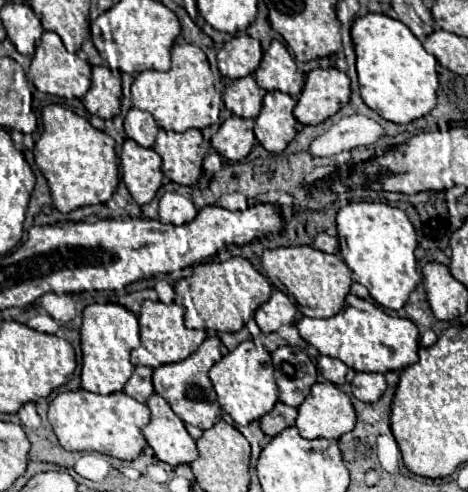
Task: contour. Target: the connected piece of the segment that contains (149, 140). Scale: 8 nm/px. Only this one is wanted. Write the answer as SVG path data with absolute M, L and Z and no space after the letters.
M130 108L128 116L124 118L124 130L126 130L128 138L136 140L144 148L152 148L156 134L158 134L158 126L156 126L152 114L138 110L138 108Z

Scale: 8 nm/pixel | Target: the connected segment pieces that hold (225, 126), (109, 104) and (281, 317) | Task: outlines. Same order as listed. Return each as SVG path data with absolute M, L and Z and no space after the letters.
M230 116L212 136L214 150L230 162L244 160L256 144L254 124L254 119Z
M92 66L92 86L84 96L84 106L92 116L114 118L120 114L122 88L119 78L106 66Z
M274 290L270 300L256 310L254 320L260 326L262 332L276 332L284 324L294 324L296 318L296 306L294 302L280 290Z

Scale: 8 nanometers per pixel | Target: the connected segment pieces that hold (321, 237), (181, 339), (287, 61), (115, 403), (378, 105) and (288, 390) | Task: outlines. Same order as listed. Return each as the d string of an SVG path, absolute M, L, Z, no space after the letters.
M320 232L314 240L314 246L322 252L328 252L328 254L336 254L338 252L338 240L334 236L328 236L326 232Z
M148 300L142 304L139 315L140 340L146 351L132 351L131 362L134 366L142 364L148 368L158 368L164 364L180 362L188 358L206 338L204 330L190 330L184 326L184 308L178 304L162 304Z
M274 40L270 48L264 52L258 70L254 72L254 78L260 88L280 90L294 98L298 98L298 92L302 92L302 86L304 86L304 74L300 72L300 88L298 88L296 62L288 54L286 46L278 40Z
M80 388L74 392L60 392L48 404L48 420L64 450L88 450L102 452L118 460L134 460L146 446L142 428L150 422L150 410L146 404L124 392L102 396Z
M366 14L354 20L352 24L352 42L356 50L356 70L360 80L360 94L366 106L378 112L384 120L396 124L408 124L416 118L426 116L436 106L436 88L438 88L438 74L436 74L436 58L424 50L420 40L404 26L400 20L394 20L386 14Z
M280 346L272 352L278 400L288 406L300 406L316 382L316 366L302 350Z

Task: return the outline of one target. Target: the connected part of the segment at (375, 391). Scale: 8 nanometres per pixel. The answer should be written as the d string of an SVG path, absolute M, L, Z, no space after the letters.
M356 372L352 380L352 394L362 402L376 402L386 390L386 380L382 374Z

